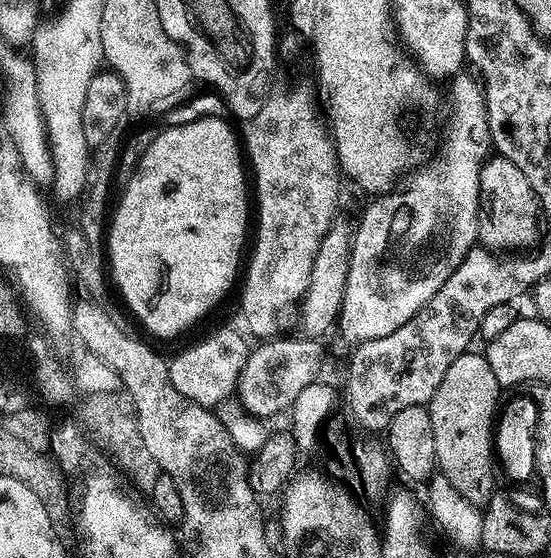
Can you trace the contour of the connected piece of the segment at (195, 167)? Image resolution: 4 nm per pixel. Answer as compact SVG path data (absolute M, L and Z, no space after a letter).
M207 117L207 118L199 118L199 120L195 122L189 122L183 126L168 126L162 128L162 133L158 132L156 136L153 138L153 142L151 143L151 147L147 147L147 151L143 151L143 159L139 159L139 163L137 164L137 172L133 174L133 178L127 182L126 185L120 190L121 192L121 202L117 205L117 210L112 210L111 213L111 220L108 222L107 225L107 234L109 233L109 259L107 255L107 265L108 268L111 270L113 268L113 275L111 271L111 277L117 280L117 289L121 292L121 297L123 300L129 304L129 309L131 312L134 313L135 316L141 320L141 325L143 328L146 329L149 333L154 333L157 337L177 337L180 335L184 329L189 329L192 327L193 324L196 323L197 320L200 319L204 313L209 313L212 311L213 308L216 307L217 304L220 303L221 300L225 297L225 292L228 291L229 288L233 285L233 280L238 280L239 277L239 270L242 268L243 265L243 257L241 261L241 248L245 245L245 232L250 232L251 229L251 193L245 190L245 177L247 181L247 169L246 166L243 164L243 149L242 146L239 144L239 137L233 134L233 129L231 126L228 125L228 120L219 118L219 117Z

